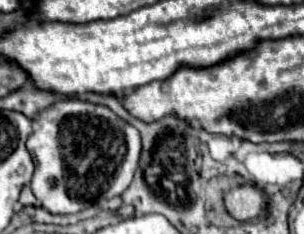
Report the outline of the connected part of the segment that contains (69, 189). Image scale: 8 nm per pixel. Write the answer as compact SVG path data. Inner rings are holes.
M64 99L46 107L32 121L32 137L26 141L26 149L34 159L34 177L32 177L32 193L42 203L42 207L50 213L78 213L88 209L100 201L108 201L118 197L132 183L134 171L140 161L142 143L140 133L126 121L122 121L114 111L104 105L94 105L90 101L80 99Z

